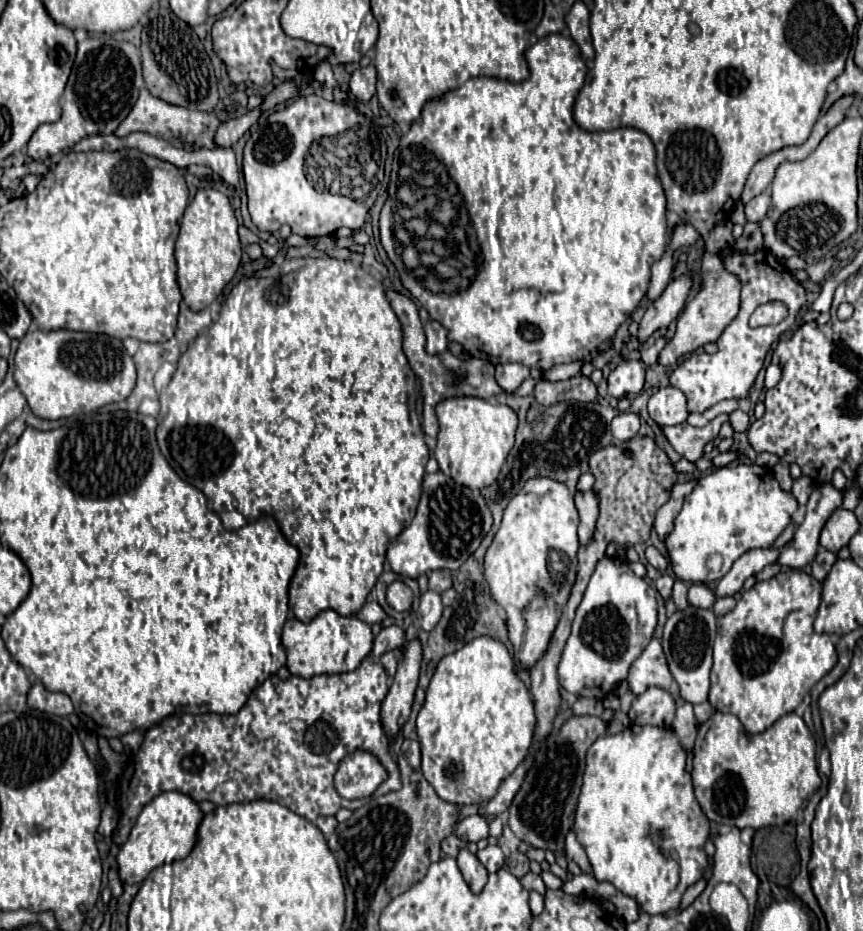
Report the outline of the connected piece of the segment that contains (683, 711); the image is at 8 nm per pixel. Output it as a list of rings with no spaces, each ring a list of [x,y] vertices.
[[[684,702],[676,708],[676,718],[672,722],[672,730],[680,738],[684,750],[692,750],[694,740],[696,740],[696,732],[698,732],[698,720],[694,716],[690,702]]]

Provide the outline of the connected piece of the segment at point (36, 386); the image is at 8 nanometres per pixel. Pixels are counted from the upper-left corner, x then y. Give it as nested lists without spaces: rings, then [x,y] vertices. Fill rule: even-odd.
[[[72,330],[28,332],[18,344],[14,366],[16,366],[14,380],[20,392],[26,396],[30,410],[46,420],[60,420],[60,418],[92,412],[104,404],[126,400],[136,386],[136,366],[132,356],[122,346],[122,340],[112,338],[108,334],[90,334],[90,332],[72,332]]]

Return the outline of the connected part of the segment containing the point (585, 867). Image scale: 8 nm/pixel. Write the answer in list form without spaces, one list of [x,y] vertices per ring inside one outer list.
[[[572,830],[566,835],[565,855],[570,860],[576,862],[583,873],[590,874],[592,872],[586,852],[578,840],[576,840],[576,834]]]

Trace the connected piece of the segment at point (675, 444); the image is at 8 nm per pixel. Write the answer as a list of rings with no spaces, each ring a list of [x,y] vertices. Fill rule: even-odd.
[[[720,414],[704,428],[694,428],[688,422],[682,422],[678,426],[660,426],[660,430],[664,436],[668,436],[668,442],[682,458],[686,458],[688,462],[696,462],[704,454],[704,446],[718,436],[720,426],[726,420],[728,414]]]

